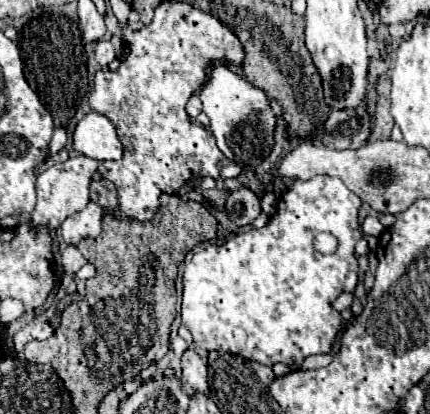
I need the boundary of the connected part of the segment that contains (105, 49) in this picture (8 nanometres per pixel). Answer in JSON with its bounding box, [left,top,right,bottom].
[95,41,115,65]

